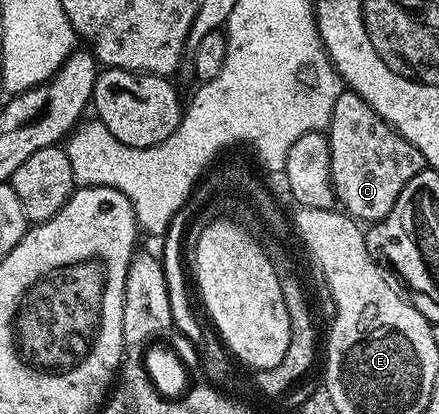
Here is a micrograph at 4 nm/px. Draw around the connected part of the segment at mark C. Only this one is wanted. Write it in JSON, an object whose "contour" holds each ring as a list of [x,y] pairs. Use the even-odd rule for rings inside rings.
{"contour":[[[341,90],[338,102],[334,102],[334,114],[326,129],[328,149],[330,150],[330,178],[332,188],[336,191],[339,207],[357,222],[375,222],[386,218],[402,194],[402,186],[414,178],[419,171],[416,168],[416,155],[420,153],[406,138],[397,134],[357,92]]]}

